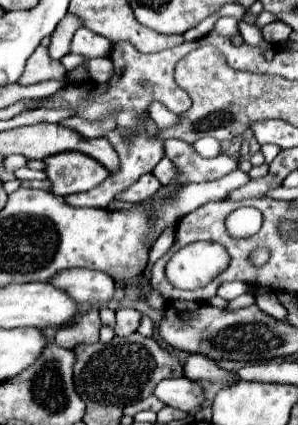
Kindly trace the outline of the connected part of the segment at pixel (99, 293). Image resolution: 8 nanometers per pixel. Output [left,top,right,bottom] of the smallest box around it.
[49,269,115,305]

